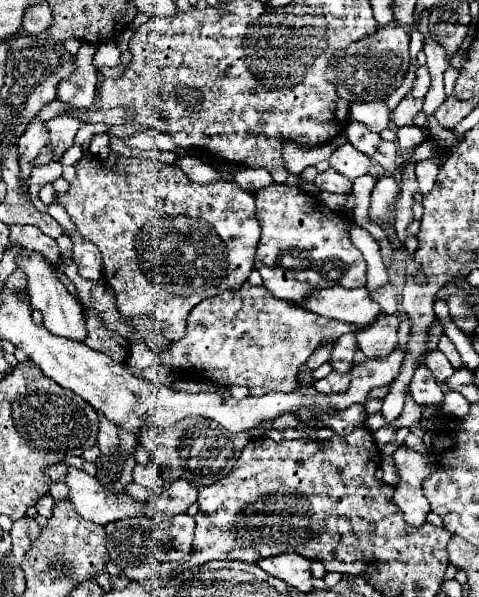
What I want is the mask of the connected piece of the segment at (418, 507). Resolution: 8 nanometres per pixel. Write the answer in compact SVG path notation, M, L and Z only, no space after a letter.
M401 445L393 453L393 459L401 475L393 501L403 511L409 525L421 527L427 521L427 513L431 511L429 501L423 495L423 481L431 475L431 469L435 469L435 455L417 453Z

